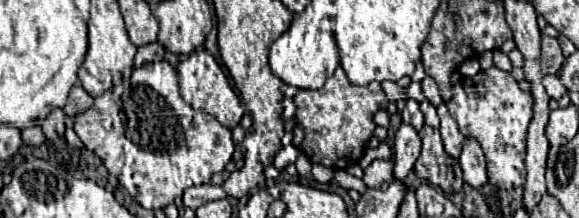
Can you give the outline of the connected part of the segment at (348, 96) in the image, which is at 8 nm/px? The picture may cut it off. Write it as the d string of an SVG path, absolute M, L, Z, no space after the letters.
M338 68L320 90L298 90L293 97L296 104L295 118L304 128L304 140L300 148L314 164L326 168L344 170L358 164L362 158L372 132L376 130L374 114L388 108L388 98L380 82L370 82L368 86L352 86L342 68Z

